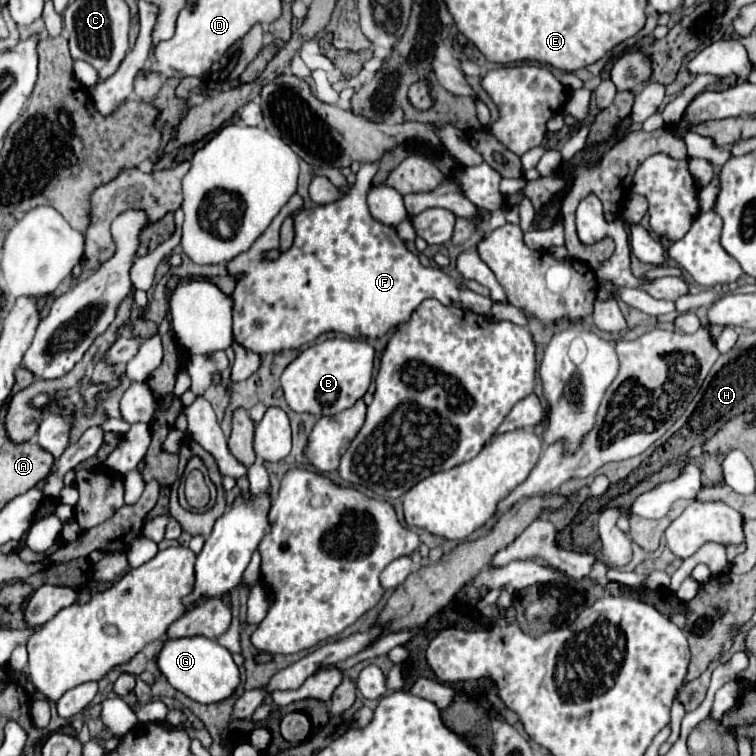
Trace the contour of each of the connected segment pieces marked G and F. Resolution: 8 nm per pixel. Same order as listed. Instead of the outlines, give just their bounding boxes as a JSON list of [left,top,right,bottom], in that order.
[[158,636,240,704],[228,164,492,354]]

